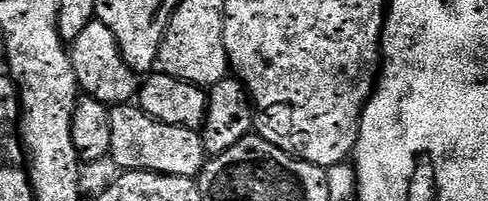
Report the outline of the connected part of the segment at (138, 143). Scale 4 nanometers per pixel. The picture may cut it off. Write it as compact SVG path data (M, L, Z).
M128 102L126 104L116 104L111 108L111 117L109 118L110 123L110 141L109 146L111 147L111 155L109 157L110 163L115 163L119 170L123 172L156 172L157 174L165 174L166 176L180 176L181 178L195 178L198 177L199 173L203 171L205 165L208 162L208 154L203 145L202 135L196 129L185 128L183 126L169 126L165 122L161 122L157 118L153 118L149 114L145 114L143 109L136 106L134 103Z

